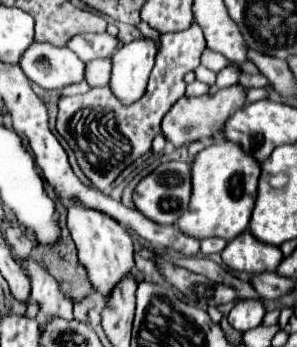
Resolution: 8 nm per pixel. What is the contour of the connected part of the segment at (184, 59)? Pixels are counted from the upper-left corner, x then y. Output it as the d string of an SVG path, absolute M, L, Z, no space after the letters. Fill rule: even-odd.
M196 22L188 30L162 34L162 50L156 56L146 94L128 108L114 98L108 86L92 88L88 94L60 98L56 130L62 138L66 138L70 148L74 148L82 172L98 190L108 190L128 164L152 148L152 140L160 132L162 118L184 96L184 74L200 64L204 48L204 34Z

